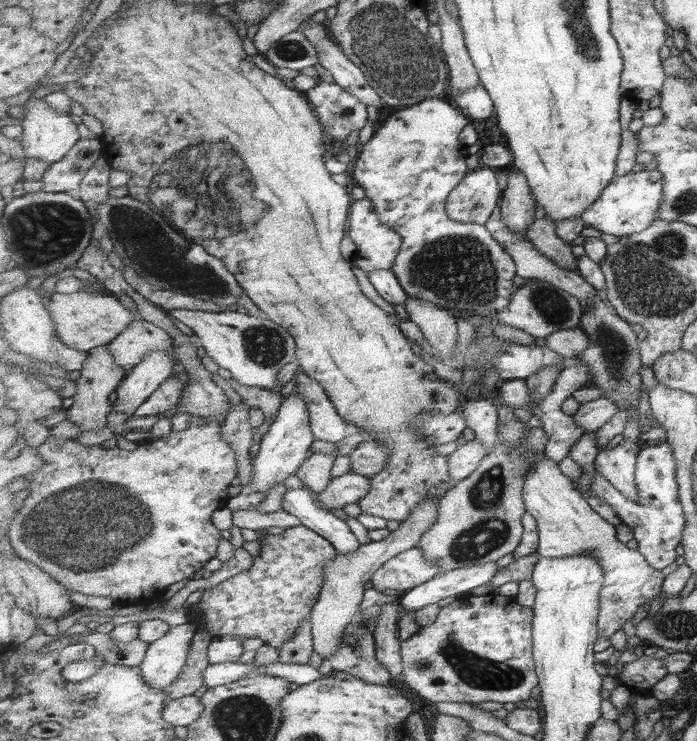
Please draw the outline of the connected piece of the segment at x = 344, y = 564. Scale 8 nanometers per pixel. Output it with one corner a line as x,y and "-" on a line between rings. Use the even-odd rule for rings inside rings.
429,497
425,503
417,505
409,519
400,524
400,527
391,532
386,539
370,541
357,548
357,551
349,555
339,554
325,565
324,590
320,594
320,600
312,610
311,623
313,623
314,652
322,658
331,656
339,650
344,640
343,635
347,626
358,619
363,594
365,594
365,582
371,581
372,574
381,569
389,560
401,555
403,552
420,547
423,535
427,533
439,518
439,502
441,499

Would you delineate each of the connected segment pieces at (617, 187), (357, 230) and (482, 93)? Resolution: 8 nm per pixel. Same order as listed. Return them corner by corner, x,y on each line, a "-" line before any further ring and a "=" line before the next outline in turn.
653,170
629,173
624,177
616,176
605,188
604,193
582,214
589,227
601,233
616,235
618,238
648,229
658,218
658,210
664,199
663,173
=
366,196
361,200
354,201
348,223
350,226
348,228
348,236
357,246
357,251
351,258
352,263
361,268
366,274
373,269
393,268
404,243
402,236
394,228
383,224
381,217
375,210
374,202
369,197
=
482,83
475,88
459,93
451,100
470,118
477,118
477,120
495,118
496,106
493,97

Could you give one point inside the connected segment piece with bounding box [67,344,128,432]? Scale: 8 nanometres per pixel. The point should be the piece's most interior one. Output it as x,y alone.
99,379

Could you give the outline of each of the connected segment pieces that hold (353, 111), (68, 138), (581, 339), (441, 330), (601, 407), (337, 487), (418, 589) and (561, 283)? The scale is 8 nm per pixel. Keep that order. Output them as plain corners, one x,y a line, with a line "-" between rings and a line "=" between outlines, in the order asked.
324,79
305,93
324,124
327,143
332,149
345,142
353,130
360,132
369,122
367,105
331,79
=
45,98
28,99
24,105
25,116
21,121
24,135
14,151
20,152
26,158
31,157
44,160
50,165
63,160
80,140
77,124
71,120
71,116
57,110
=
580,326
558,330
545,339
546,345
551,350
566,357
569,362
582,355
582,352
587,350
590,343
589,336
=
408,295
404,305
408,308
410,320
421,327
426,339
439,351
444,362
449,362
459,338
457,318
445,307
411,295
=
601,397
591,402
582,403
579,410
572,416
584,430
584,434
597,432
619,412
614,400
=
351,472
338,478
333,477
327,489
317,495
317,501
325,511
341,513
347,504
357,504
363,500
369,490
371,478
=
497,562
485,565
476,565
472,568
461,568
441,573
425,584
416,586
407,591
400,599
399,603
404,611
421,610
423,606
437,604
449,596
455,594
461,597
469,594
469,590
483,586
491,582
494,574
501,569
=
500,207
496,208
496,212
485,223
489,232
496,238
502,245
506,246
506,250
512,255
516,262
518,275
523,279
537,279
543,282
549,282
552,286
557,286
559,290
569,291
573,296
576,296
584,308
593,302
594,296
597,295
597,289
595,289
583,275
579,275
571,269
562,267
558,262
555,262
552,258
545,256
538,246
527,237
522,237
519,233
516,233
508,224
502,219
502,210

